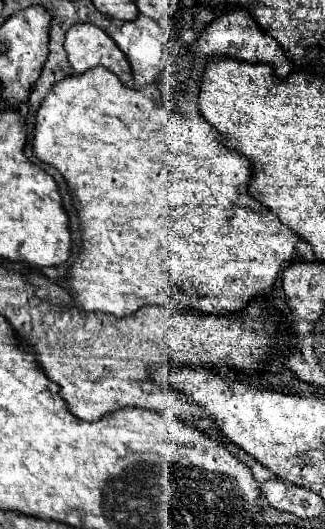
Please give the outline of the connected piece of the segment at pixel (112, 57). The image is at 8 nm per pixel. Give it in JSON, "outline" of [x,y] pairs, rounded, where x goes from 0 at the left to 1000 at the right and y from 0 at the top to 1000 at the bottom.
{"outline":[[[237,43],[206,59],[200,96],[231,138],[262,138],[298,123],[348,134],[378,161],[403,161],[403,123],[354,78],[298,47]]]}

